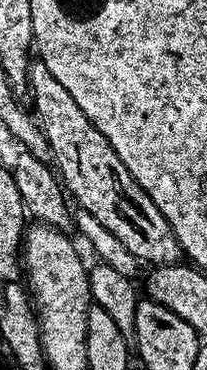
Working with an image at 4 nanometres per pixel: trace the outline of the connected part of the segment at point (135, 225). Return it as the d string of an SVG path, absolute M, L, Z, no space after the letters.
M39 59L29 62L28 96L33 97L32 112L51 147L52 164L68 196L74 202L77 200L80 208L95 215L95 219L99 219L99 223L103 223L103 227L107 227L107 231L111 231L138 261L150 261L148 264L153 267L178 264L183 257L181 244L163 211L151 203L151 195L139 187L135 175L131 175L123 159L115 155L115 147L111 147L107 135L83 115L83 107L71 99L71 91L67 91L67 87L51 75L47 63Z

